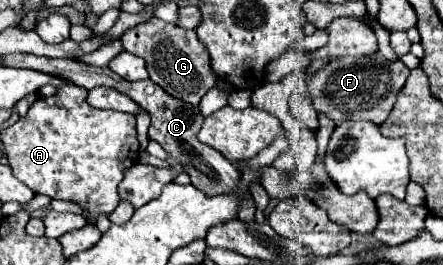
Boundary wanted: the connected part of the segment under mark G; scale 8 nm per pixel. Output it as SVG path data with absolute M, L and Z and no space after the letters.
M151 17L149 21L127 29L121 37L121 43L125 51L145 61L151 81L155 81L171 97L181 99L189 105L199 105L201 97L217 83L217 75L211 69L207 47L199 41L195 31L173 27L171 23Z

